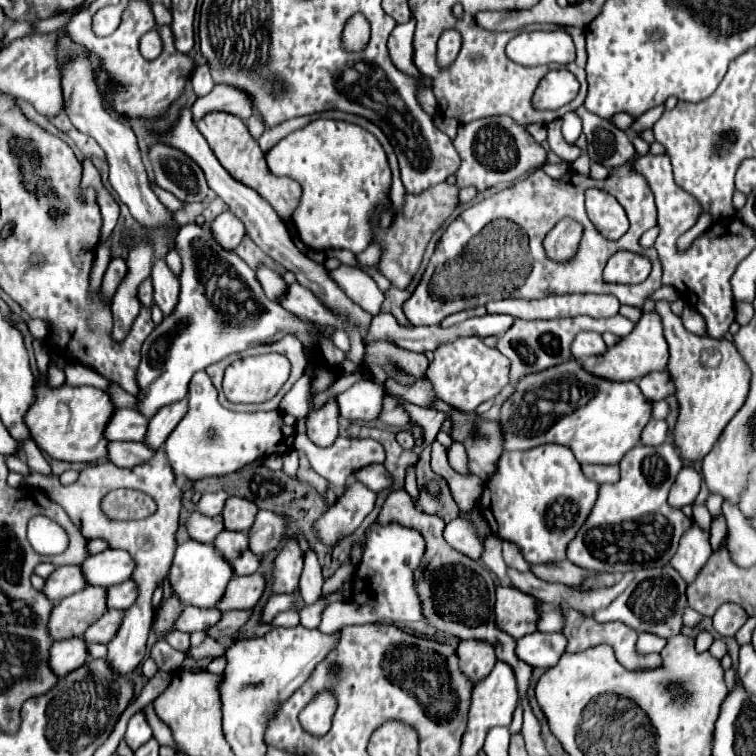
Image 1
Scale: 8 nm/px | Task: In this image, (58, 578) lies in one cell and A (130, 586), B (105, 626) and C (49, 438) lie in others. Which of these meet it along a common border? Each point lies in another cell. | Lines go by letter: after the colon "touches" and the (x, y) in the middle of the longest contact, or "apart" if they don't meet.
A: apart
B: apart
C: apart

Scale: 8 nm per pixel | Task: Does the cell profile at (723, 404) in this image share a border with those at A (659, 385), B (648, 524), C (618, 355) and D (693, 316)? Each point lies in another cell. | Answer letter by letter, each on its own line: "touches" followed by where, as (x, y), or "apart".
A: touches (672, 380)
B: touches (677, 450)
C: touches (665, 338)
D: touches (689, 330)

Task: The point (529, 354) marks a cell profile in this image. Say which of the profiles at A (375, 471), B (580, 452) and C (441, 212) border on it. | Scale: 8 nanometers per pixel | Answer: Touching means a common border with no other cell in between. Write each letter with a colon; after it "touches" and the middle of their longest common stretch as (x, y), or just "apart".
A: apart
B: touches (542, 370)
C: apart

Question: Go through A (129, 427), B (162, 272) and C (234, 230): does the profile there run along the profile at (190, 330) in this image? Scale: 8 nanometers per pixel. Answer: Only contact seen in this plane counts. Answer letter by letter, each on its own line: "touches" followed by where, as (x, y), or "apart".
A: touches (142, 414)
B: touches (177, 297)
C: touches (219, 242)

